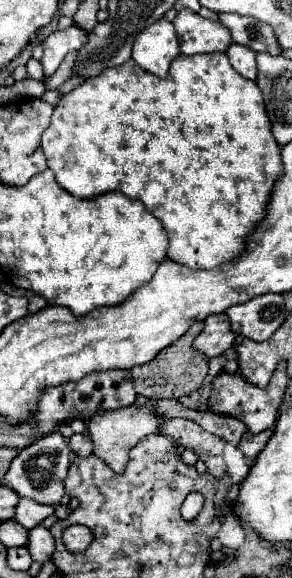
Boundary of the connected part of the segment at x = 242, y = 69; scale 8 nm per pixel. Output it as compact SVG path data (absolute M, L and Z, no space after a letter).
M231 44L227 48L227 58L231 62L231 66L245 78L255 80L257 78L257 66L255 66L255 52L251 52L251 48L239 46L239 44Z

